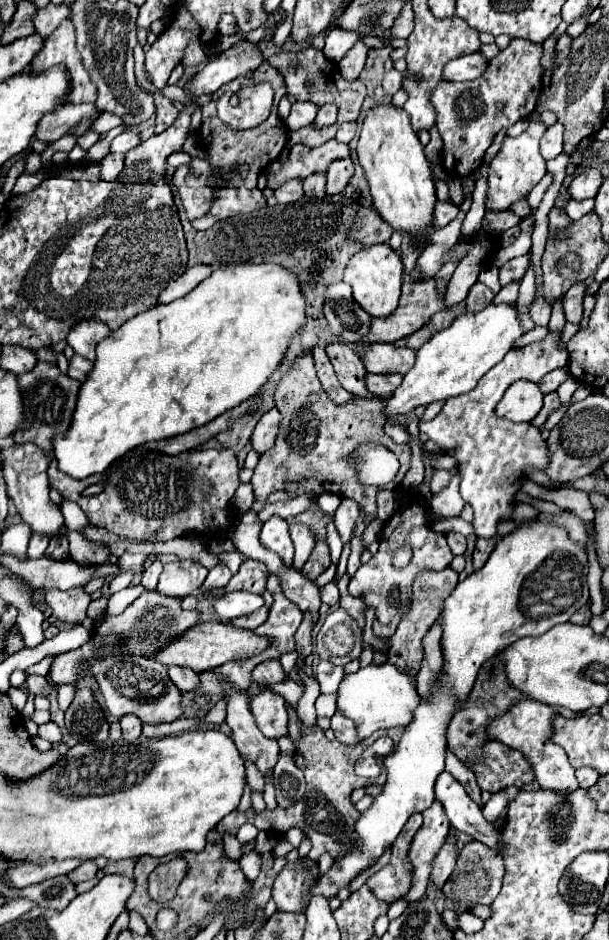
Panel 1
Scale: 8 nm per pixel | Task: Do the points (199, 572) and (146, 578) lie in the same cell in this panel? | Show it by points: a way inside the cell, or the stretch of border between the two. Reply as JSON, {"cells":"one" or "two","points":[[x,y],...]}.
{"cells":"two","points":[[156,590],[158,580],[161,576],[164,565]]}

